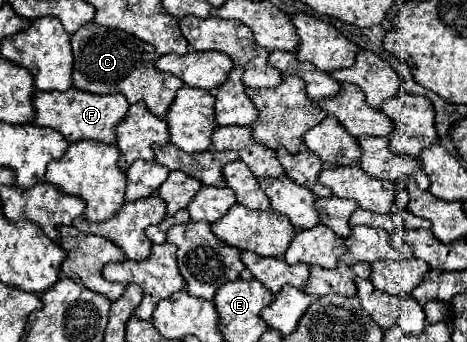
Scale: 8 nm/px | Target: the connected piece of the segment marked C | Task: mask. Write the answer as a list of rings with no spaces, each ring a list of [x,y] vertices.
[[[94,21],[82,25],[72,37],[72,51],[74,51],[74,71],[72,81],[74,87],[88,93],[122,93],[128,103],[144,101],[148,111],[156,117],[164,117],[166,109],[170,107],[176,91],[184,85],[178,77],[170,73],[162,73],[154,67],[156,51],[152,45],[124,33],[112,31],[102,27]]]

